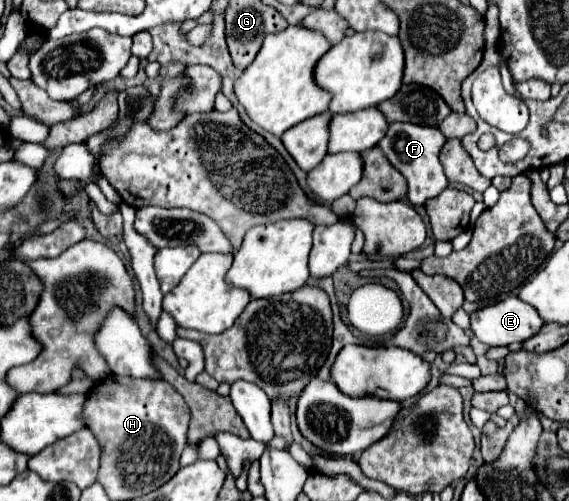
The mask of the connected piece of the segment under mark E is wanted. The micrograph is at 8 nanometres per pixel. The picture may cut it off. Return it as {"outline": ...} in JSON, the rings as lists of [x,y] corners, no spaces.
{"outline":[[[508,296],[496,304],[478,308],[470,314],[472,334],[488,346],[510,346],[514,342],[524,342],[544,322],[536,310],[524,304],[518,296]]]}

